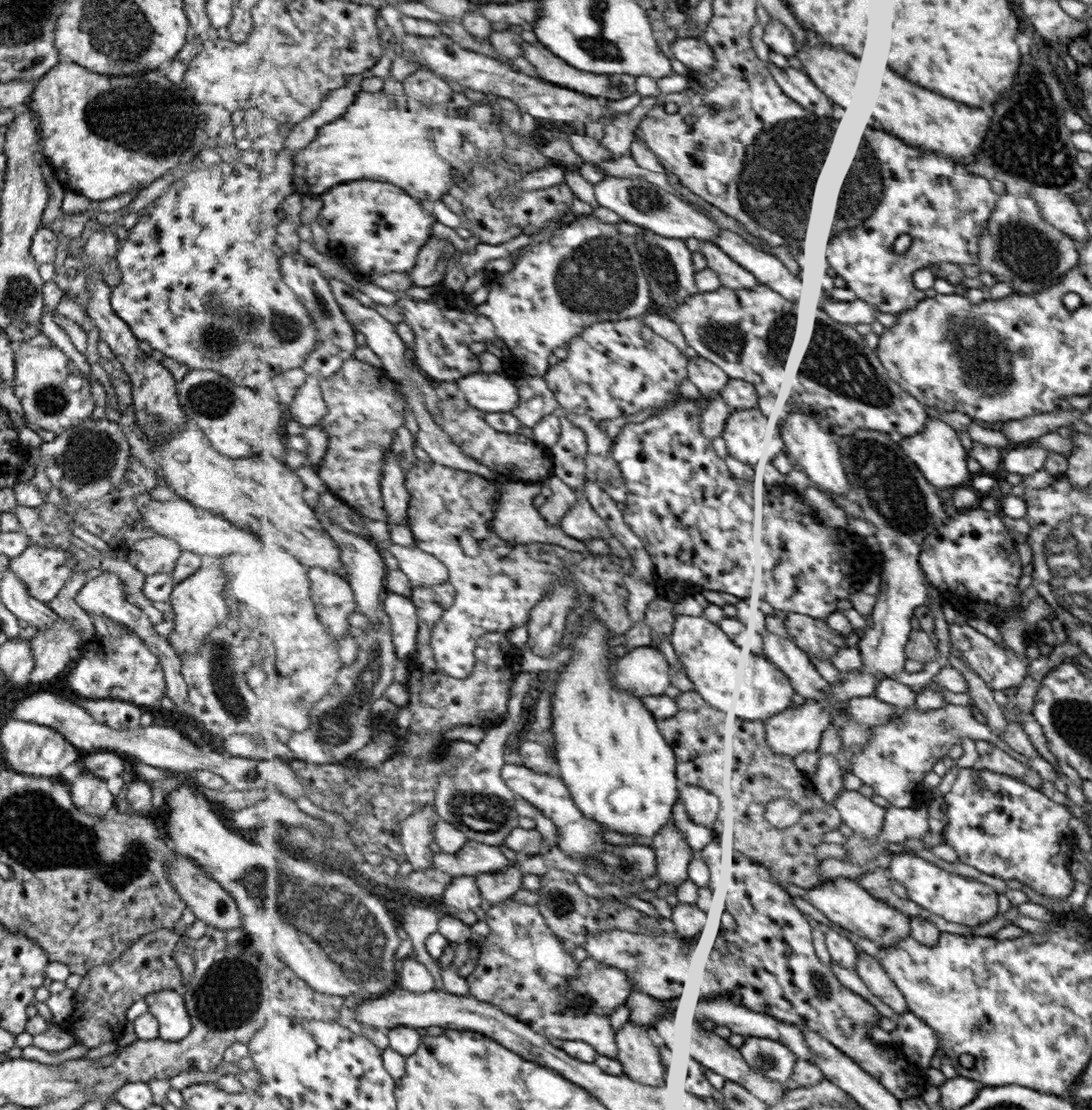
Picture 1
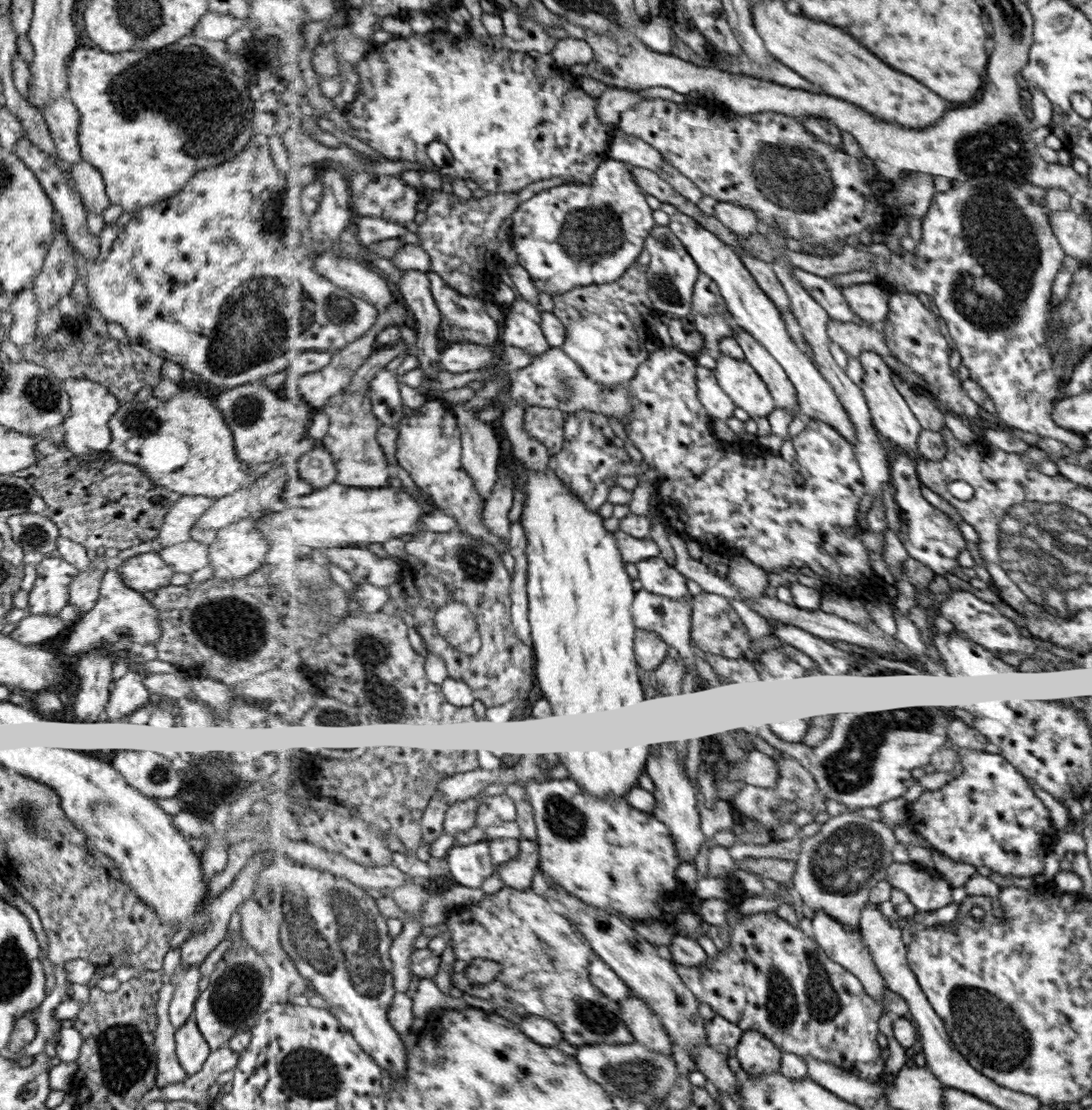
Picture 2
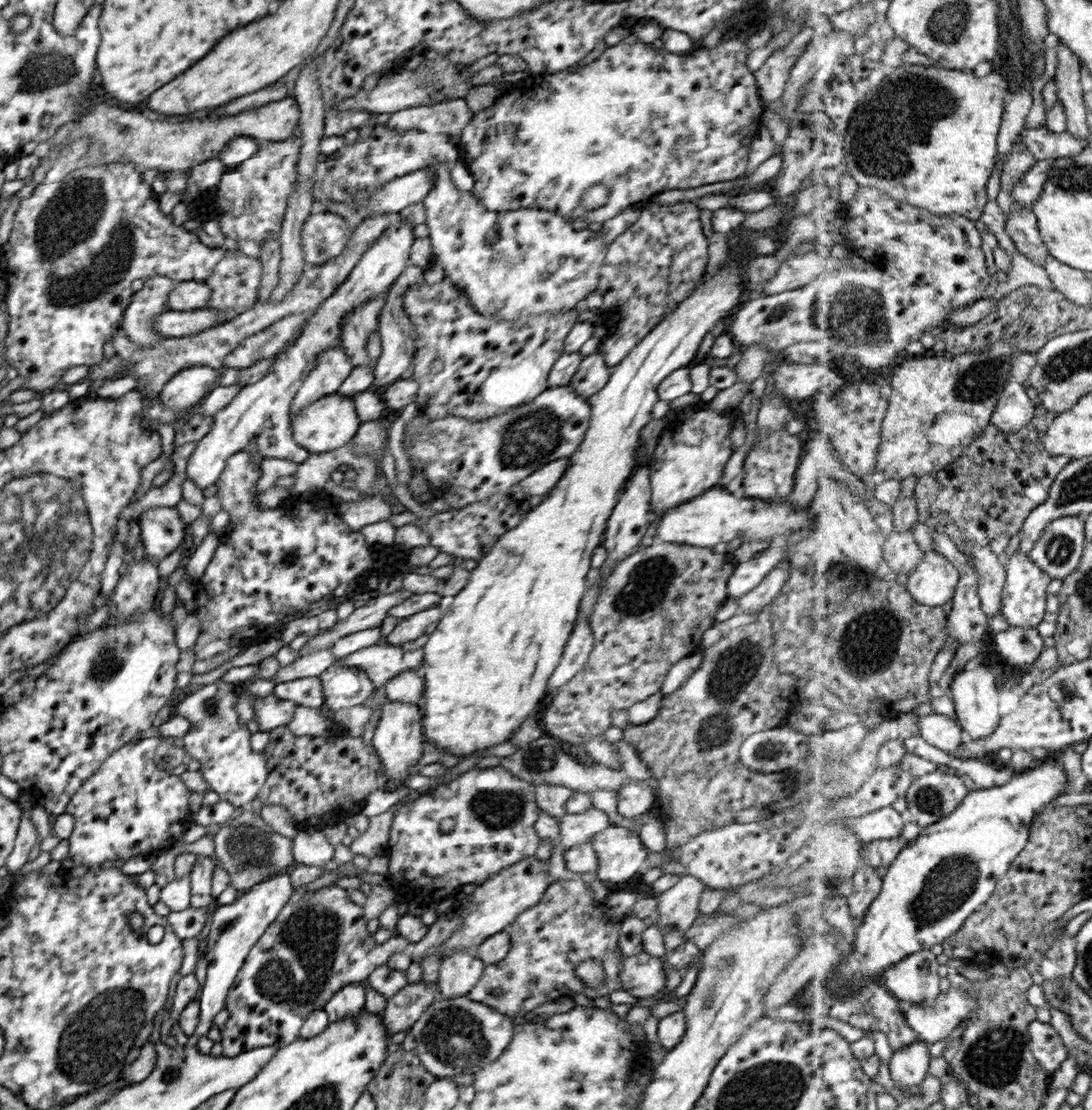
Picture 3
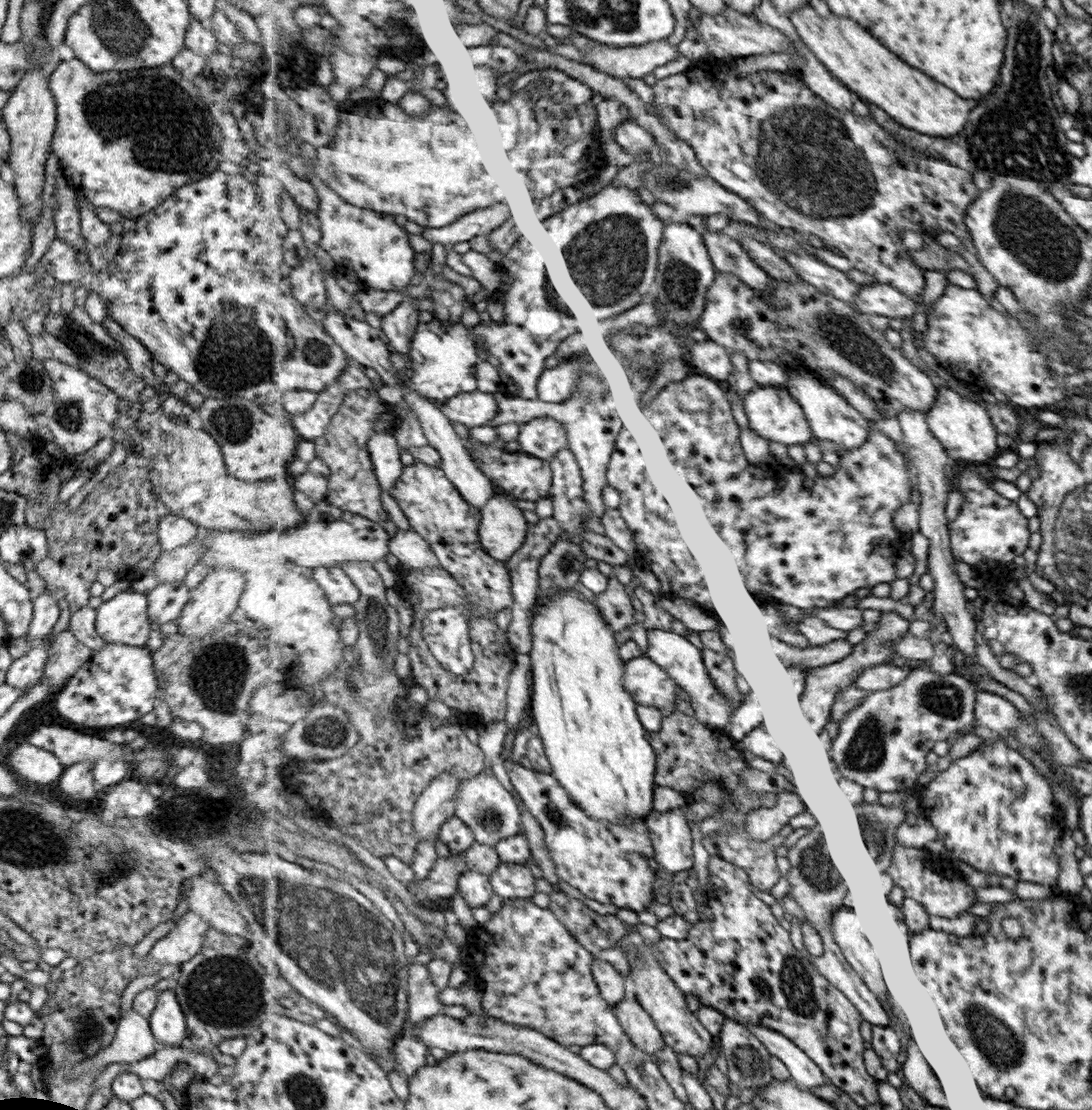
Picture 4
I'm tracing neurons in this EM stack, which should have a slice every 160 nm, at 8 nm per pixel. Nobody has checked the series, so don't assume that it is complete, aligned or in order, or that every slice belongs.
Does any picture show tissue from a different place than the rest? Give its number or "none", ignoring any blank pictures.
none

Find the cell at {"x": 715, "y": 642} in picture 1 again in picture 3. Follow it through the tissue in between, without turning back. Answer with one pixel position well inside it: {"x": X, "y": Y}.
{"x": 410, "y": 627}

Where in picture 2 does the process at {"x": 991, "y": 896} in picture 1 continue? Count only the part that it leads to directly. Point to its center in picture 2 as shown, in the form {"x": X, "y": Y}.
{"x": 926, "y": 890}

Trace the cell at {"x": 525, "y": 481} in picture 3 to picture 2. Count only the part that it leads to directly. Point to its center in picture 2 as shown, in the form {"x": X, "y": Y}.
{"x": 550, "y": 425}

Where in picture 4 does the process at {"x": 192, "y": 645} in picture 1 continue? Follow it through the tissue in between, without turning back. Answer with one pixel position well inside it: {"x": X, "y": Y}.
{"x": 212, "y": 602}

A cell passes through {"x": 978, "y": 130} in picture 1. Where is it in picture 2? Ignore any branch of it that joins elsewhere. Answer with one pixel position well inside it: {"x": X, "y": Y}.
{"x": 825, "y": 54}

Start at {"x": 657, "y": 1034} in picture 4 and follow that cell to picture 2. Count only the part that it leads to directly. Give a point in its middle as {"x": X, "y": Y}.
{"x": 646, "y": 1025}

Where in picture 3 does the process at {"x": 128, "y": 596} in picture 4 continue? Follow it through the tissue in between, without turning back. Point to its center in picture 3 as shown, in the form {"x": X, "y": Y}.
{"x": 935, "y": 581}

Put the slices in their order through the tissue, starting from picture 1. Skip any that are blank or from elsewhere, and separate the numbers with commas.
1, 4, 2, 3

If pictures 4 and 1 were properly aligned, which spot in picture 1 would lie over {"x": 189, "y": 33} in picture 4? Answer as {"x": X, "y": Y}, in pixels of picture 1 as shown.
{"x": 189, "y": 27}

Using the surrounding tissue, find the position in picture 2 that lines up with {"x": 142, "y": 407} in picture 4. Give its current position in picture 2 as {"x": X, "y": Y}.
{"x": 149, "y": 409}

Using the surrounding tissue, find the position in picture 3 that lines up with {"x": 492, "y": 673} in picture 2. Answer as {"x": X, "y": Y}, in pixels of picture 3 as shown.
{"x": 605, "y": 697}

